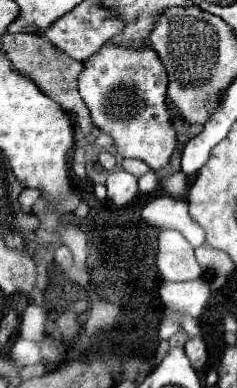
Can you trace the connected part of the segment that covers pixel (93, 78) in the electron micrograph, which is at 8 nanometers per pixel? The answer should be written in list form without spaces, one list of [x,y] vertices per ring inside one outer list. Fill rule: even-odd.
[[[110,42],[84,62],[78,80],[80,96],[90,110],[92,122],[116,140],[116,148],[124,158],[140,158],[152,170],[166,168],[176,146],[176,132],[166,104],[166,84],[166,70],[152,48],[132,50]]]

